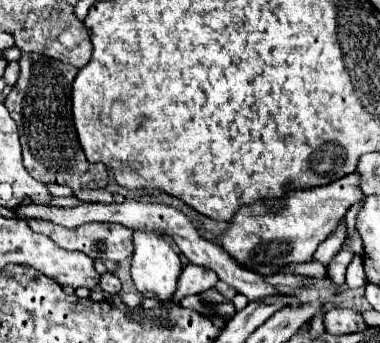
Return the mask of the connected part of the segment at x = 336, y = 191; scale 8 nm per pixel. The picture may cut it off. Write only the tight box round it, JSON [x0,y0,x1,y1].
[216,173,362,275]

